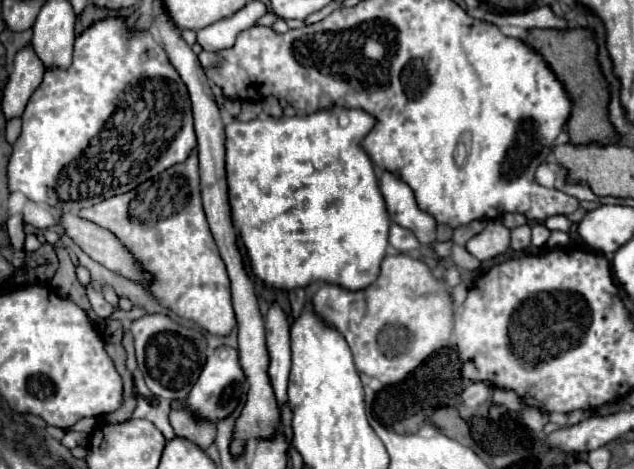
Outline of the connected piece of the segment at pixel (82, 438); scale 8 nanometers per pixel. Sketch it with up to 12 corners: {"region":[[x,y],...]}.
{"region":[[68,431],[62,445],[74,449],[76,445],[86,447],[88,435],[78,431]]}

